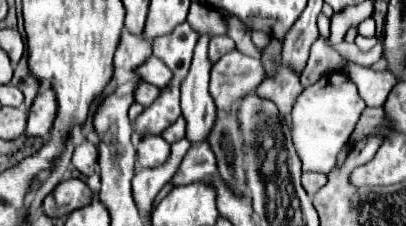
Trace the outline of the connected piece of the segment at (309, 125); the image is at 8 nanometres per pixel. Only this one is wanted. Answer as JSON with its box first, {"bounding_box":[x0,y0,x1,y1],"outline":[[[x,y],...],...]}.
{"bounding_box":[292,72,366,174],"outline":[[[330,72],[328,76],[322,76],[320,82],[306,88],[292,108],[292,138],[302,160],[302,170],[328,174],[336,166],[336,156],[346,146],[364,108],[366,104],[360,98],[358,88],[354,88],[354,82],[344,74]]]}

